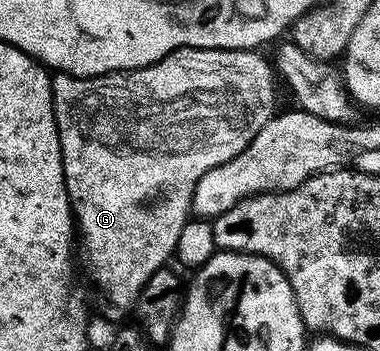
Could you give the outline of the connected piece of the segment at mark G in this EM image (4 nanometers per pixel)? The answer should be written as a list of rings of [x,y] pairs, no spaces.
[[[174,49],[167,57],[160,58],[156,63],[146,65],[142,69],[132,69],[120,73],[105,73],[99,77],[73,77],[71,73],[55,72],[50,78],[52,99],[54,100],[54,114],[56,127],[60,135],[60,151],[62,152],[62,166],[70,206],[74,212],[76,233],[80,238],[80,257],[86,260],[86,269],[92,280],[98,284],[106,306],[102,313],[110,321],[118,321],[129,314],[138,301],[142,288],[152,279],[157,269],[167,264],[166,260],[174,257],[176,241],[180,239],[180,231],[184,231],[184,223],[191,220],[194,207],[194,192],[196,183],[204,179],[212,167],[220,167],[220,163],[228,163],[264,127],[276,116],[278,105],[278,89],[274,86],[276,73],[271,62],[261,57],[261,52],[248,49]]]

